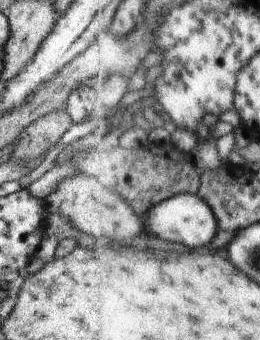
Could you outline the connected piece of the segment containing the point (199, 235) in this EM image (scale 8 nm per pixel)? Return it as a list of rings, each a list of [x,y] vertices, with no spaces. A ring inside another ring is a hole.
[[[194,193],[173,196],[159,207],[153,208],[152,212],[144,217],[144,220],[150,236],[162,238],[168,242],[177,242],[186,248],[200,248],[200,246],[210,244],[216,238],[218,228],[222,229],[219,225],[219,217],[212,205],[200,194]]]

